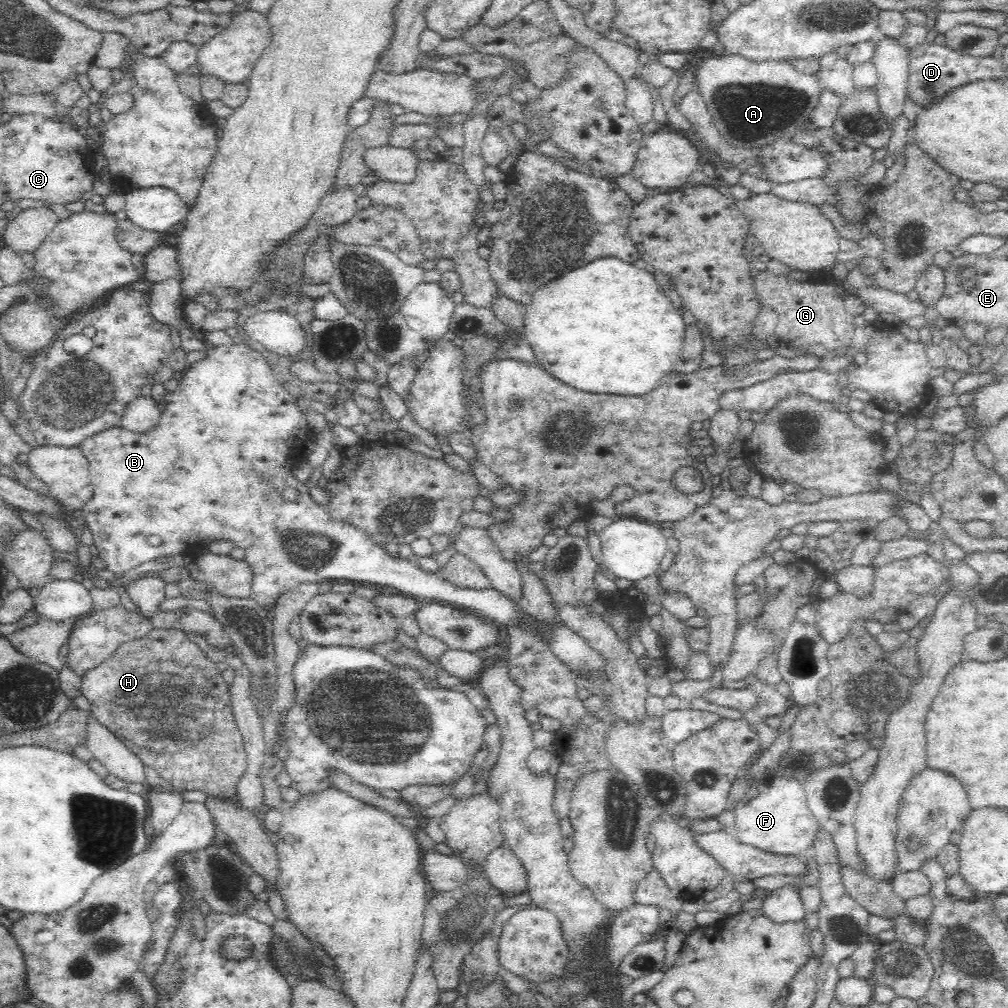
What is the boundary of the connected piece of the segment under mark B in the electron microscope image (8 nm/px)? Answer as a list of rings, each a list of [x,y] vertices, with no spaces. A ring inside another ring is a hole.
[[[236,340],[233,344],[222,344],[222,346],[212,346],[212,344],[208,343],[208,346],[202,352],[206,358],[204,357],[202,360],[194,362],[194,364],[188,364],[185,371],[179,377],[178,386],[165,392],[163,398],[165,401],[165,410],[161,412],[156,424],[148,427],[146,432],[133,432],[118,424],[107,427],[107,430],[102,430],[100,433],[86,438],[80,444],[83,454],[88,457],[94,494],[79,512],[91,530],[94,546],[98,550],[98,557],[106,564],[107,570],[121,575],[126,570],[140,566],[140,564],[144,564],[148,560],[154,560],[154,558],[174,556],[174,554],[182,553],[185,553],[186,556],[194,557],[201,547],[201,542],[206,542],[206,540],[208,542],[218,542],[218,540],[224,542],[224,540],[227,540],[228,542],[233,542],[234,546],[244,550],[245,561],[249,564],[253,574],[251,586],[252,600],[255,600],[256,604],[259,604],[266,610],[275,608],[276,602],[278,602],[282,594],[290,592],[297,585],[303,583],[320,584],[328,580],[340,580],[343,582],[358,581],[386,586],[387,588],[391,587],[398,590],[402,595],[424,599],[428,603],[434,602],[444,605],[454,605],[455,607],[464,607],[465,609],[470,609],[472,612],[476,612],[478,615],[484,615],[486,619],[492,619],[492,621],[496,621],[500,625],[508,626],[512,623],[529,625],[529,620],[523,618],[523,614],[519,612],[517,605],[511,600],[508,600],[507,596],[498,593],[496,590],[491,588],[483,589],[482,591],[467,590],[448,585],[436,573],[420,570],[418,565],[410,561],[409,558],[405,559],[399,555],[390,555],[383,545],[376,544],[355,526],[344,521],[334,520],[328,514],[327,508],[322,506],[322,504],[318,504],[310,496],[308,486],[294,477],[292,469],[286,468],[286,464],[290,464],[290,462],[297,463],[301,460],[303,451],[315,434],[315,429],[310,428],[310,424],[308,424],[306,412],[302,410],[302,406],[296,404],[298,396],[294,396],[290,390],[286,390],[283,382],[277,378],[275,370],[273,370],[264,355],[261,355],[246,344],[242,344],[241,341]],[[286,488],[295,488],[299,491],[295,500],[284,500],[282,491]]]

